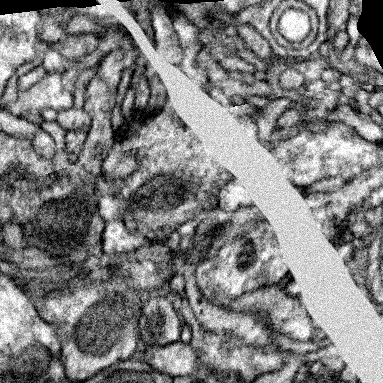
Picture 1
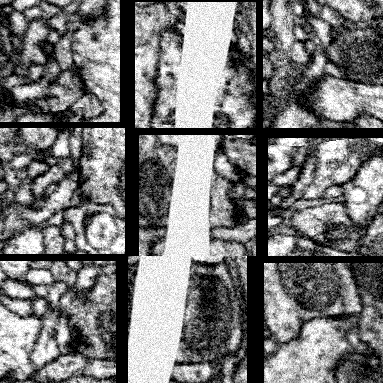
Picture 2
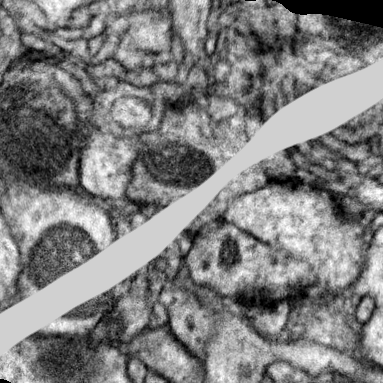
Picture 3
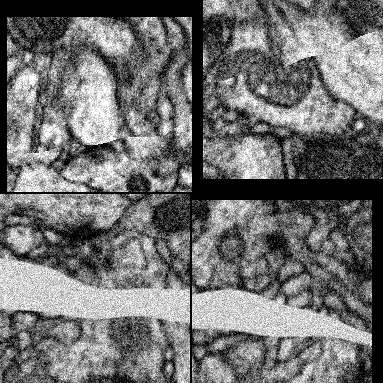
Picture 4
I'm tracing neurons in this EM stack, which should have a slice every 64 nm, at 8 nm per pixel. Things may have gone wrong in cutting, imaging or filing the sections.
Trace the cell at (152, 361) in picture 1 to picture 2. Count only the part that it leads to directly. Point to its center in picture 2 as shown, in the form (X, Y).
(373, 180)

